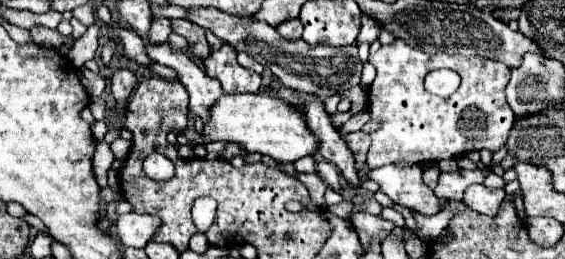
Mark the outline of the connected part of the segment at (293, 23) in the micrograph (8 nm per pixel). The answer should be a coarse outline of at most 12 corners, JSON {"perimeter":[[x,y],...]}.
{"perimeter":[[300,19],[280,23],[276,29],[286,39],[302,39]]}

